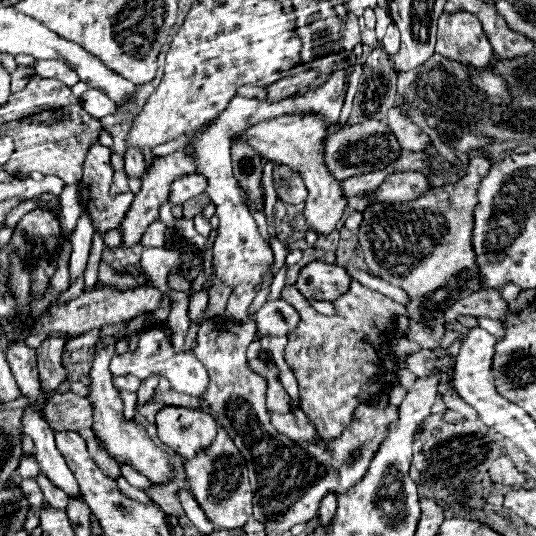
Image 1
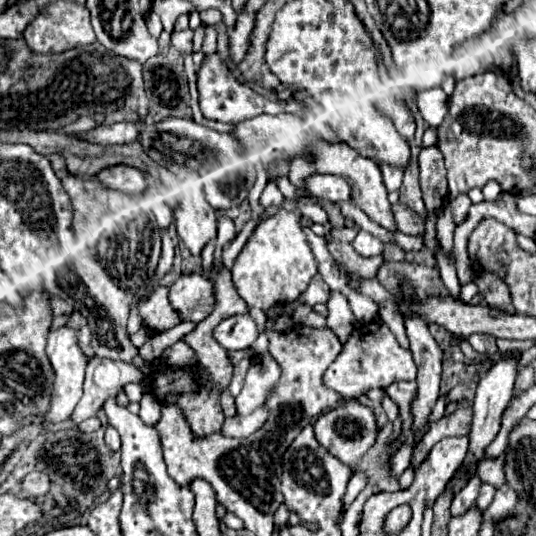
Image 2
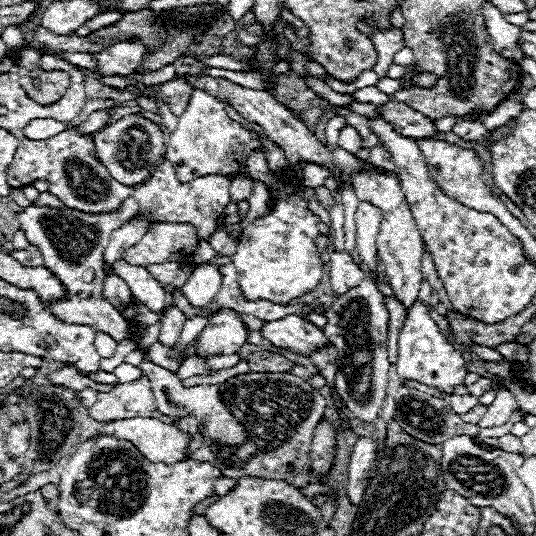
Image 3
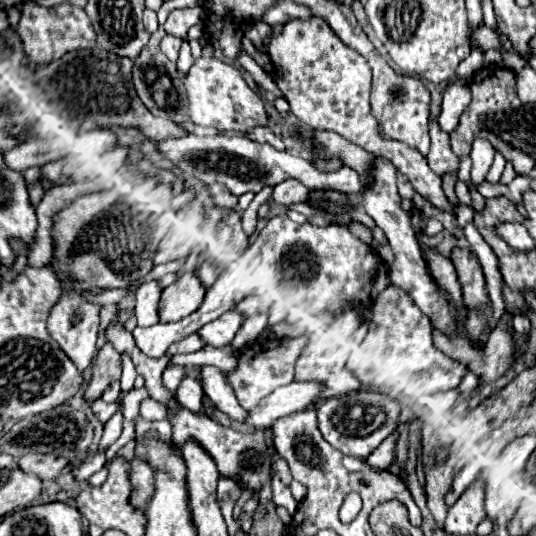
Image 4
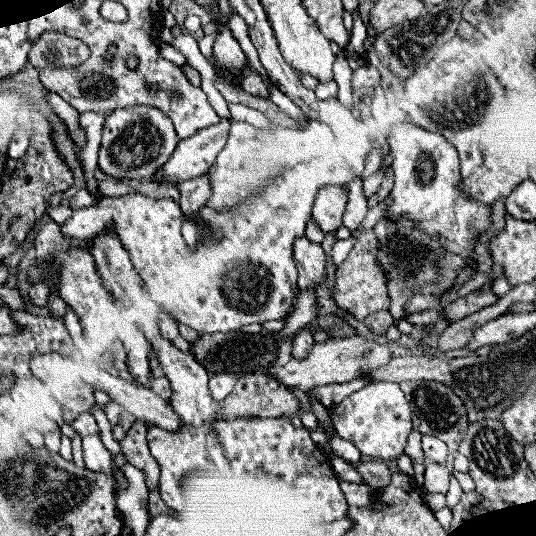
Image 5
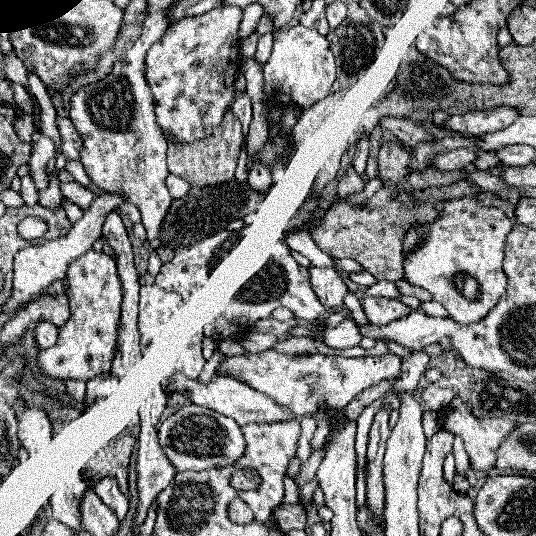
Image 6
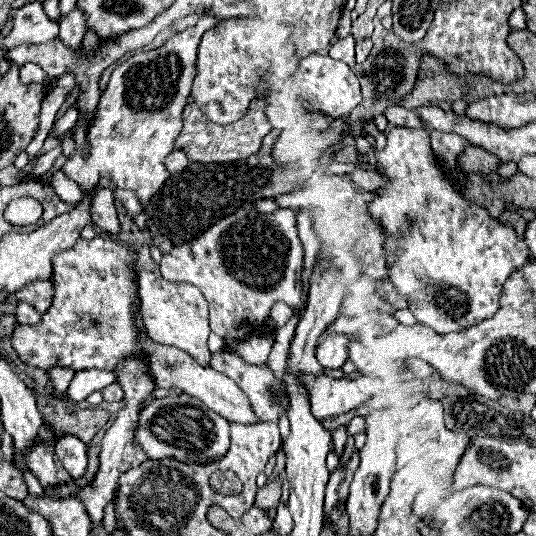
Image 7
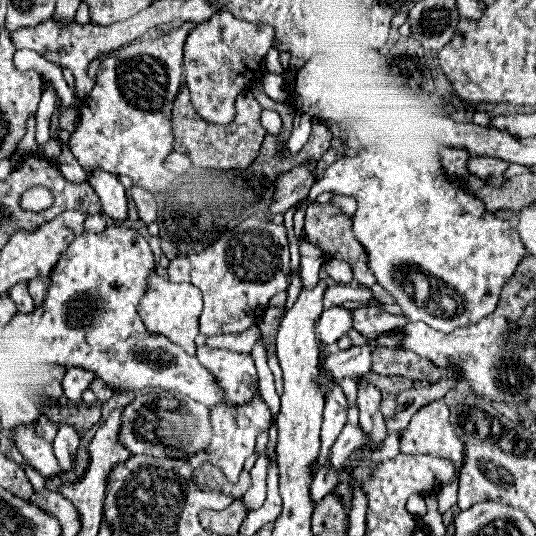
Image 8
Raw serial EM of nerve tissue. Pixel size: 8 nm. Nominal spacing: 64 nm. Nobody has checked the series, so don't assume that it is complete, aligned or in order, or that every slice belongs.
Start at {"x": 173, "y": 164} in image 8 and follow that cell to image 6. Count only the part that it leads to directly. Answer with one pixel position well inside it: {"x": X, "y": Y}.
{"x": 179, "y": 189}

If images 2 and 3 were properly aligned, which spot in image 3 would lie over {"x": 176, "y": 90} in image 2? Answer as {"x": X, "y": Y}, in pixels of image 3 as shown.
{"x": 418, "y": 401}

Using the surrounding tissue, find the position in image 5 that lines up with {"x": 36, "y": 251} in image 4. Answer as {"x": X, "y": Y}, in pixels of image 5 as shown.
{"x": 474, "y": 222}

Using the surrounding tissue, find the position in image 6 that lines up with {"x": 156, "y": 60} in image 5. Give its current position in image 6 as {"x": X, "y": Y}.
{"x": 263, "y": 504}

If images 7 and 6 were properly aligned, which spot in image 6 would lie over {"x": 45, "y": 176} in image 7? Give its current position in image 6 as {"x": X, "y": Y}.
{"x": 45, "y": 190}

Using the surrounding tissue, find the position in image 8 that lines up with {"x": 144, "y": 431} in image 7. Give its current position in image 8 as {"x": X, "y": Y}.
{"x": 134, "y": 430}

